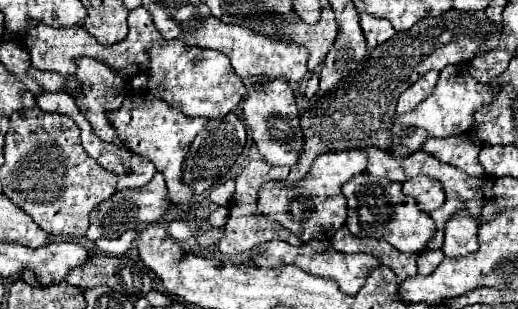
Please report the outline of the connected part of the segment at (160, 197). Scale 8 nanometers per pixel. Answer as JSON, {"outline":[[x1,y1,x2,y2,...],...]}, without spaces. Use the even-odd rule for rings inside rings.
{"outline":[[156,173,152,177,150,183,146,183,144,187,138,189,124,189,124,191,116,191,110,199,102,201,92,213,90,213,90,229,86,233,86,237,90,241,108,237,108,239,116,239,120,237,124,231,128,229,136,229,138,225,146,225,146,223,156,223,158,219,166,217,170,211,170,197,168,197,168,189,166,183,162,181,162,175]]}

